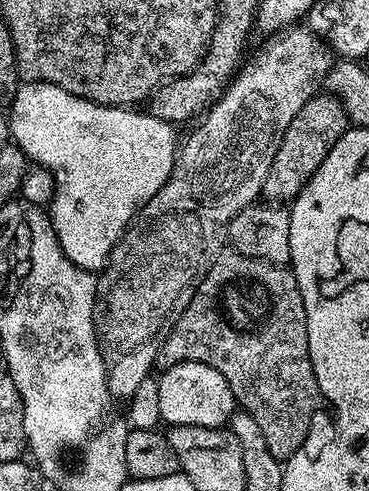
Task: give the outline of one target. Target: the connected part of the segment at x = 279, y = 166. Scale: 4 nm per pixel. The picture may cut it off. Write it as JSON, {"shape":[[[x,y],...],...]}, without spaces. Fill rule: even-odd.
{"shape":[[[329,92],[315,93],[314,97],[292,116],[292,124],[288,124],[288,132],[284,132],[284,140],[280,140],[280,148],[276,148],[276,156],[272,156],[272,168],[268,168],[268,176],[264,176],[261,197],[271,204],[290,204],[294,197],[306,187],[308,180],[324,164],[324,156],[340,140],[340,136],[348,129],[348,119],[340,100]]]}

